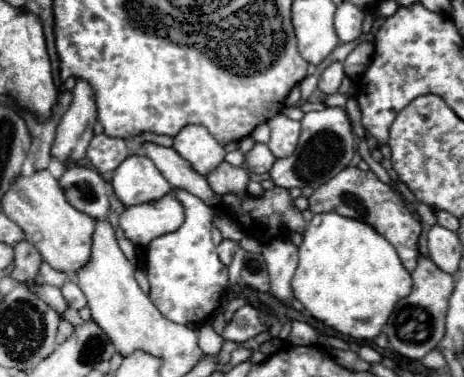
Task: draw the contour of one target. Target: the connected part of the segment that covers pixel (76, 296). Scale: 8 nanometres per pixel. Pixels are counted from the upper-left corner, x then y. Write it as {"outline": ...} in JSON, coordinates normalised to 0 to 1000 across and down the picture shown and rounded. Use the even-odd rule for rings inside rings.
{"outline":[[[144,743],[144,748],[136,753],[131,775],[136,775],[136,785],[140,785],[140,796],[144,796],[144,806],[149,806],[153,817],[175,822],[179,812],[188,812],[188,790],[183,790],[183,780],[175,775],[175,764],[170,764],[157,743]]]}

